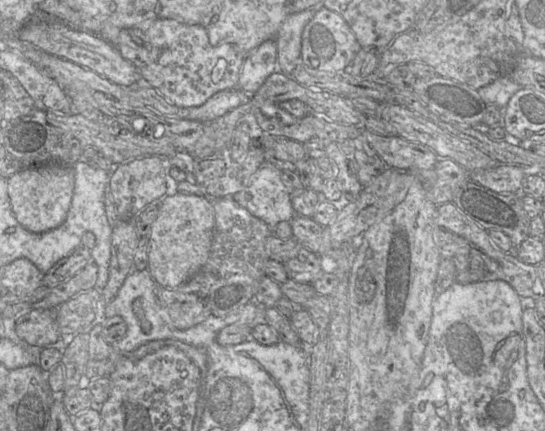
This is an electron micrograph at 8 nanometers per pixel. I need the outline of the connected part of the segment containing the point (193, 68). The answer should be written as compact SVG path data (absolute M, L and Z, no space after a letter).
M156 19L125 28L106 26L99 36L135 65L145 84L155 88L170 103L182 108L201 106L215 93L237 88L246 57L246 53L235 45L211 45L203 26L176 19Z

